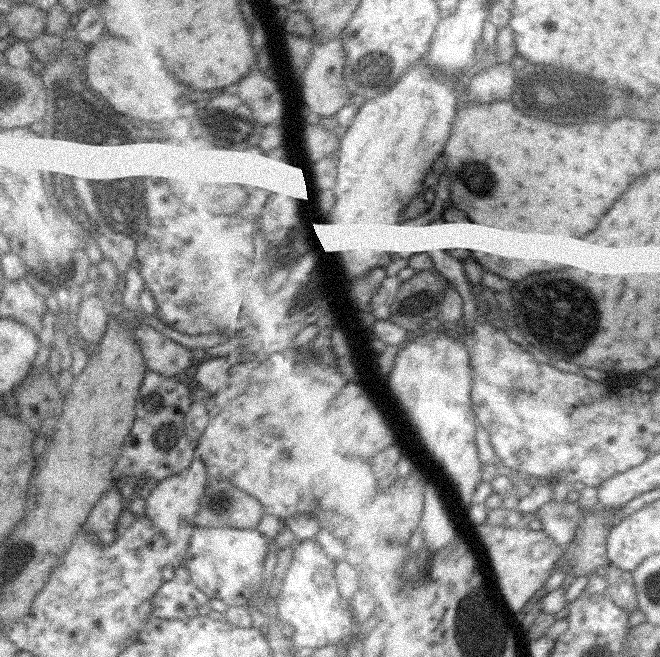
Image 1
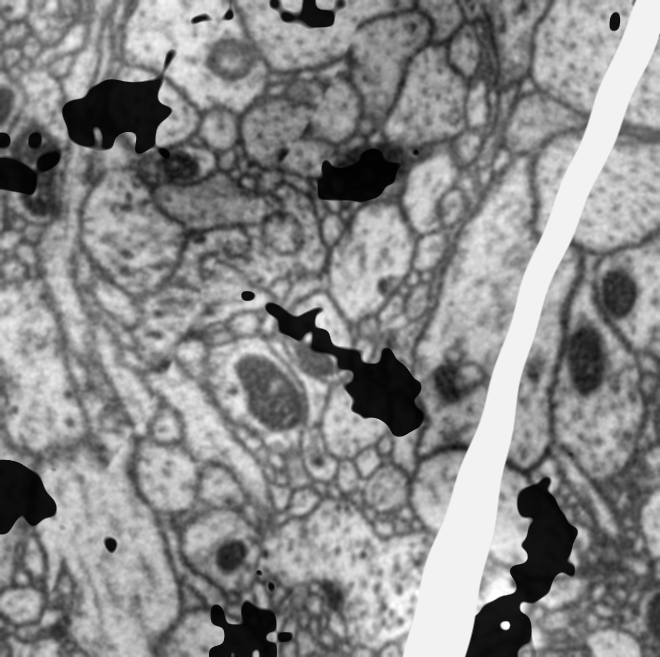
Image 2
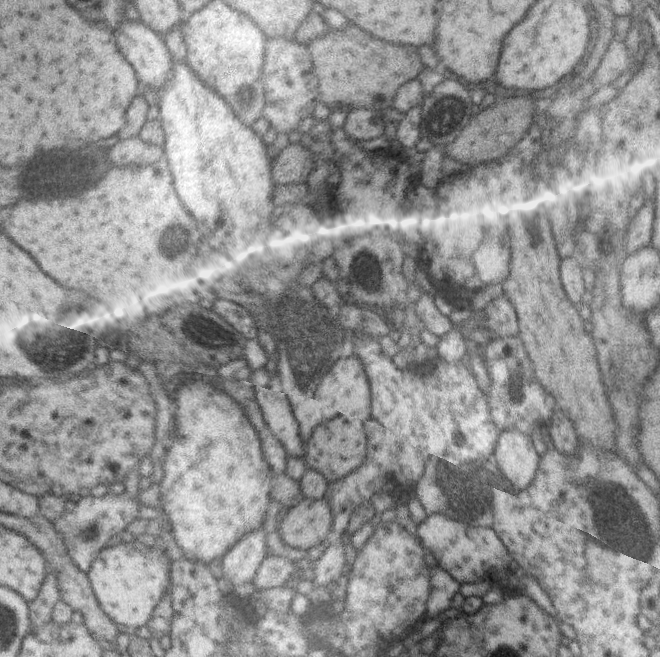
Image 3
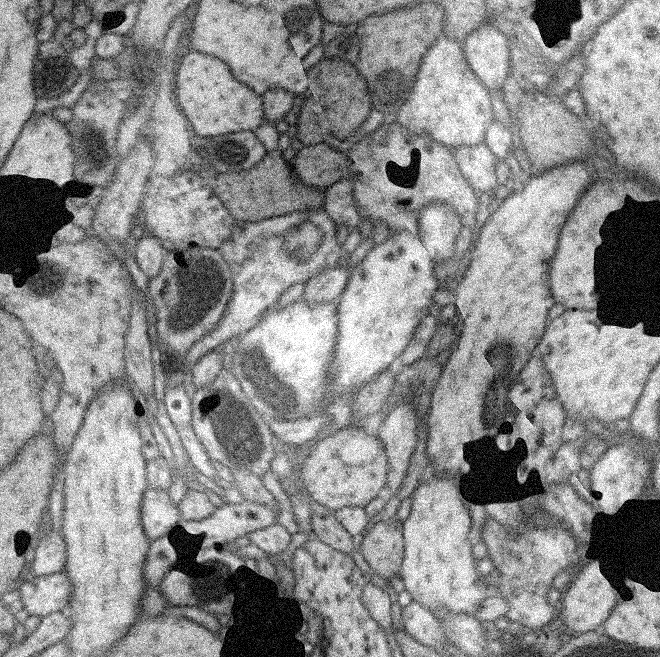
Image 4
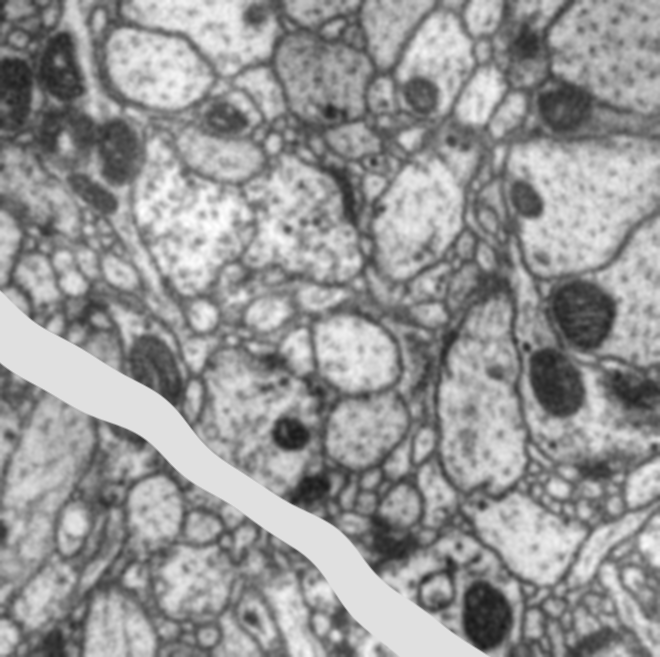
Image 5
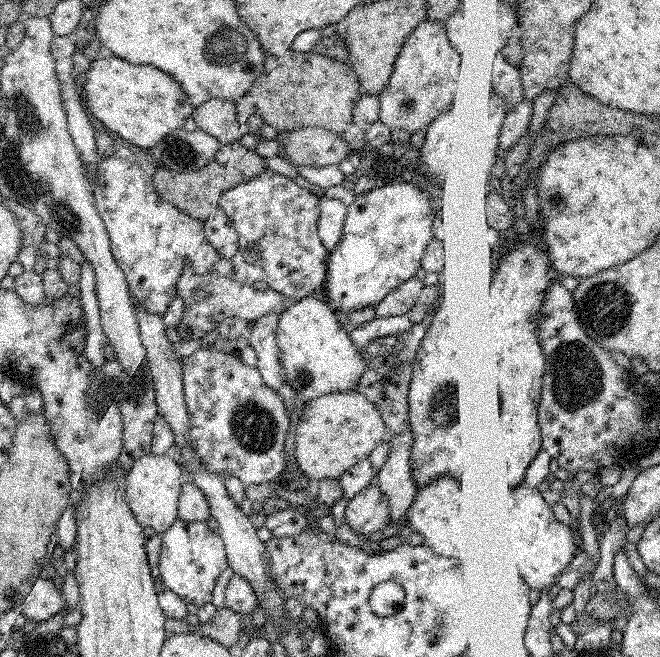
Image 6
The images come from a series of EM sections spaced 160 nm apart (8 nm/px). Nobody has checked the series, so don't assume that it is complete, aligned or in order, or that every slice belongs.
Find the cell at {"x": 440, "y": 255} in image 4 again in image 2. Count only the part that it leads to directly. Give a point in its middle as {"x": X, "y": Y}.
{"x": 430, "y": 179}

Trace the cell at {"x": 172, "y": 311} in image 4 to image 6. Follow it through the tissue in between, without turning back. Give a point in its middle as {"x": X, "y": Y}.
{"x": 209, "y": 299}

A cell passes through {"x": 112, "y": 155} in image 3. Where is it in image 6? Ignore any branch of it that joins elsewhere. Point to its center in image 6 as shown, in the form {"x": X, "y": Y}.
{"x": 517, "y": 122}

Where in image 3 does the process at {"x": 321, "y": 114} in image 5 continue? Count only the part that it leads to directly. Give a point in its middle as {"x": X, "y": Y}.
{"x": 358, "y": 72}

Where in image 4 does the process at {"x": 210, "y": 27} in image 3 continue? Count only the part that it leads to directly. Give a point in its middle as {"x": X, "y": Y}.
{"x": 451, "y": 101}

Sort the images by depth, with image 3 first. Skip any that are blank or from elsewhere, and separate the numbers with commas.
3, 1, 5, 6, 2, 4

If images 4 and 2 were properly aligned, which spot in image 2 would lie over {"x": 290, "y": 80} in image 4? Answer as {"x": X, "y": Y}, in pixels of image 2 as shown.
{"x": 229, "y": 99}

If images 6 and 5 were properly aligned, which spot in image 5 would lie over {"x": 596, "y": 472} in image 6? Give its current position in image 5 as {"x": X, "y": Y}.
{"x": 587, "y": 473}

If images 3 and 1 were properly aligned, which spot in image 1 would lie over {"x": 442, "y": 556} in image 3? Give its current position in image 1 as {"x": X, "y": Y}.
{"x": 251, "y": 570}

